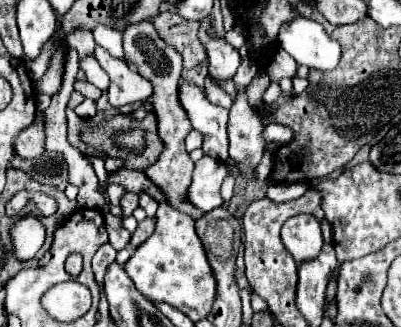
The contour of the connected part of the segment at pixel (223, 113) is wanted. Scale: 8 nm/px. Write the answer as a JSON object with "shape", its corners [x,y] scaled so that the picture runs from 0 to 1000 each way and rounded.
{"shape":[[[484,251],[449,257],[444,306],[449,306],[449,324],[469,349],[479,391],[509,410],[509,440],[504,440],[509,471],[534,477],[549,495],[564,495],[569,489],[569,465],[564,465],[569,336],[529,318]]]}

